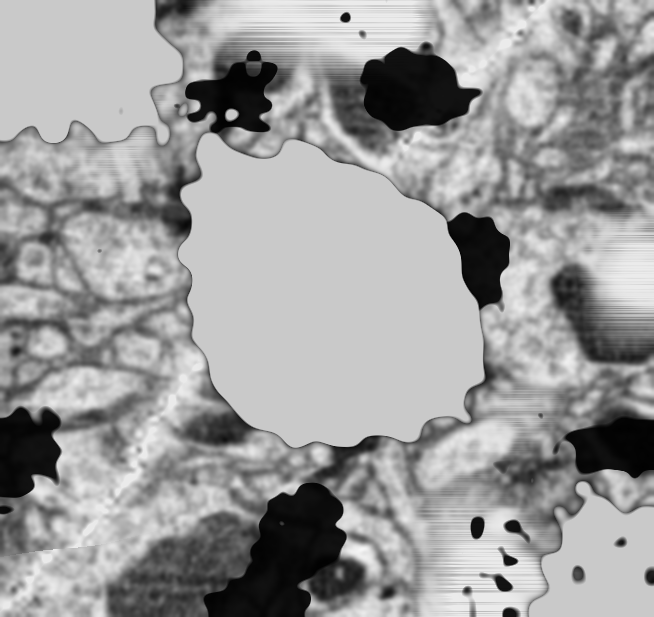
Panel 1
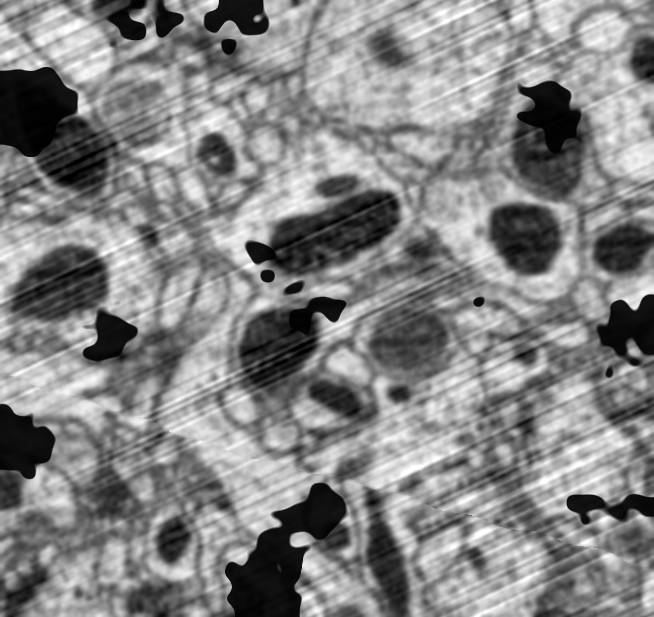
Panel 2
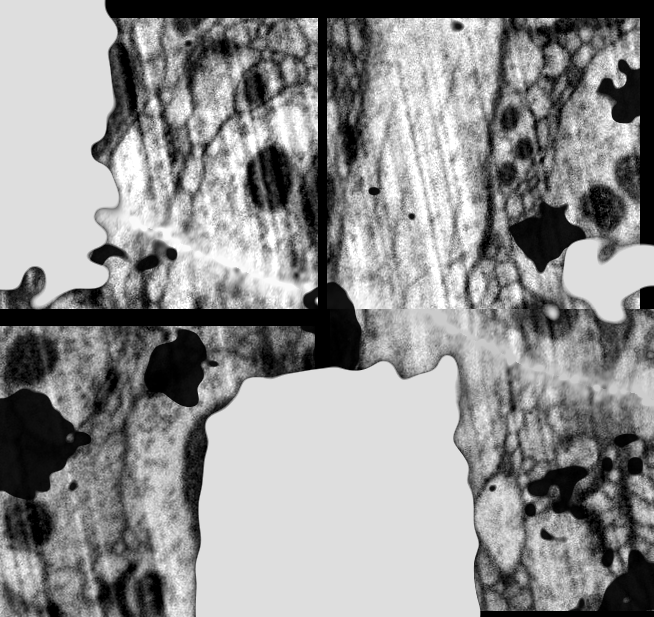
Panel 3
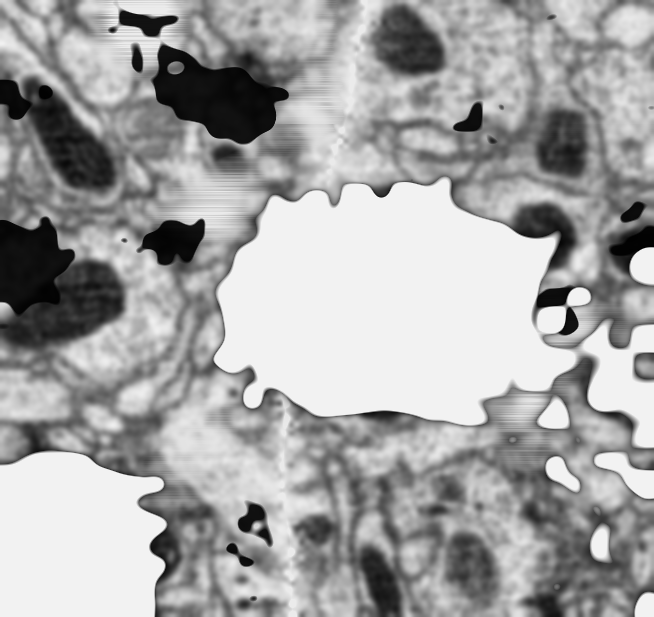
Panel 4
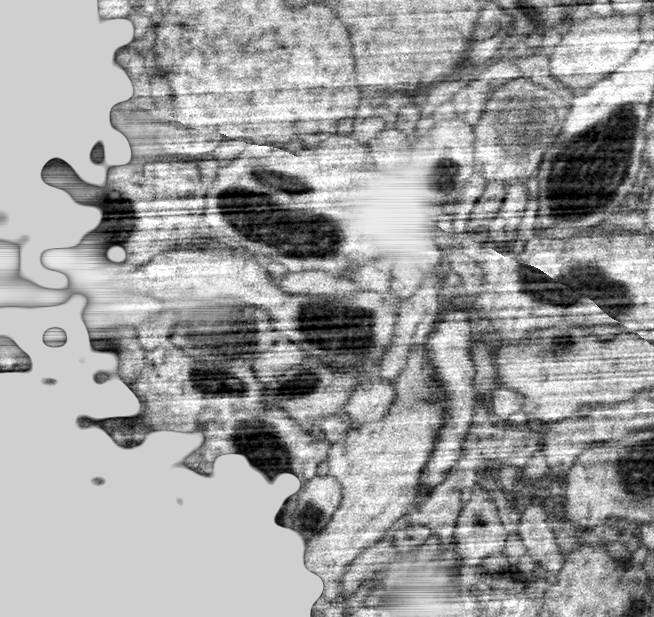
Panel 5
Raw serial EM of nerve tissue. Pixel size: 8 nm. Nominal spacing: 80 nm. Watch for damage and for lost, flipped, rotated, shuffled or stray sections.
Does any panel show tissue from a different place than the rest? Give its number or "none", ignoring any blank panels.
3

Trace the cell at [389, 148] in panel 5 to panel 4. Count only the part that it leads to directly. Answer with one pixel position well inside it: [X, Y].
[275, 167]

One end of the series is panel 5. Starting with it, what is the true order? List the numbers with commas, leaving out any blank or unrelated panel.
5, 2, 4, 1

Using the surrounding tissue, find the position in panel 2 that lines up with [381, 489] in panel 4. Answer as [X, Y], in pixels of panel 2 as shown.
[395, 504]

